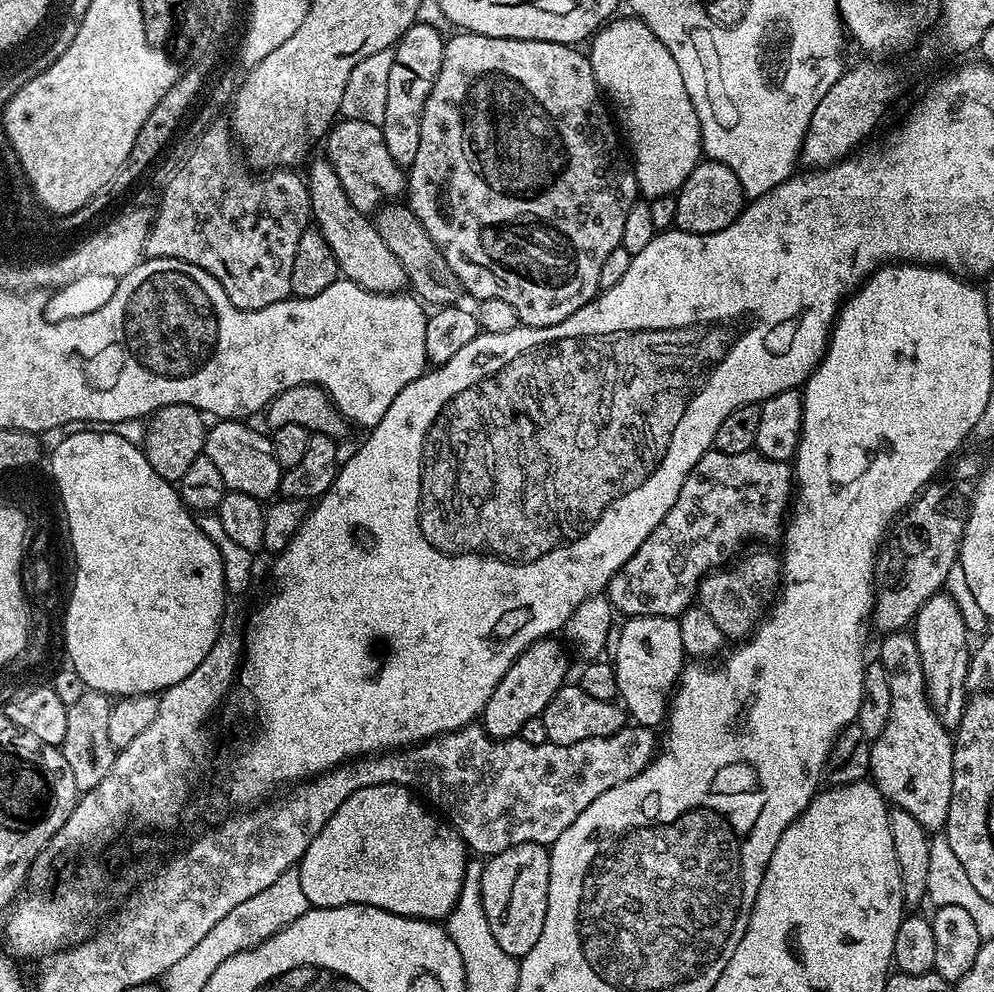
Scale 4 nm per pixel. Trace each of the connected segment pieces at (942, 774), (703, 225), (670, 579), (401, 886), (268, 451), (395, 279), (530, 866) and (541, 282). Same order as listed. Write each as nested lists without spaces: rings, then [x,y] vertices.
[[[911,631],[890,632],[881,640],[884,641],[880,644],[878,662],[888,670],[890,722],[886,722],[886,730],[882,730],[878,739],[871,741],[870,780],[889,805],[906,810],[929,833],[936,834],[943,829],[946,814],[950,814],[954,736],[942,726],[928,701],[922,658]]]
[[[707,158],[696,165],[675,197],[675,227],[690,234],[714,234],[718,230],[726,230],[726,226],[736,221],[746,207],[746,197],[738,176],[728,166]]]
[[[709,450],[696,463],[694,470],[690,470],[686,482],[682,482],[682,490],[678,490],[674,506],[666,510],[666,518],[654,526],[650,538],[646,538],[646,542],[642,542],[642,546],[638,546],[638,550],[634,550],[634,554],[616,571],[614,578],[610,578],[606,589],[607,600],[624,618],[679,618],[686,609],[693,607],[701,578],[735,560],[747,540],[766,542],[762,540],[781,539],[782,525],[793,496],[794,472],[785,461],[771,460],[755,450],[746,454],[722,454]]]
[[[375,784],[350,794],[350,798],[334,810],[326,826],[322,826],[310,846],[306,846],[306,854],[299,862],[298,871],[303,893],[311,907],[337,908],[347,904],[365,904],[390,914],[440,922],[454,910],[464,881],[464,867],[469,859],[469,849],[456,829],[435,811],[425,807],[409,789],[400,784]]]
[[[217,419],[216,425],[209,427],[204,434],[204,451],[203,455],[210,458],[210,462],[214,462],[215,468],[222,473],[222,482],[225,489],[230,492],[241,492],[242,494],[250,494],[256,500],[264,502],[269,498],[275,497],[280,491],[280,477],[282,469],[278,458],[274,458],[274,446],[271,439],[267,435],[264,436],[256,428],[251,428],[251,423],[244,420],[222,420]]]
[[[320,158],[309,166],[306,183],[312,220],[326,246],[333,251],[339,275],[371,292],[403,293],[409,283],[406,270],[402,270],[402,262],[398,262],[398,258],[394,258],[394,253],[390,251],[390,246],[382,242],[382,234],[378,234],[375,223],[365,213],[357,210],[350,198],[346,198],[346,190],[342,190],[342,182],[338,182],[338,174],[334,174],[327,158]]]
[[[519,844],[487,857],[484,864],[482,906],[486,910],[486,922],[490,922],[490,934],[494,934],[506,954],[517,958],[530,954],[534,942],[538,942],[538,934],[542,934],[542,922],[546,922],[550,890],[548,853],[543,844]]]
[[[463,30],[455,34],[457,36],[449,35],[445,39],[442,70],[438,70],[438,78],[434,80],[430,98],[426,98],[426,106],[422,110],[418,155],[406,172],[407,207],[411,208],[418,222],[426,226],[426,234],[430,234],[438,250],[442,250],[442,258],[446,258],[450,270],[460,279],[461,289],[467,295],[469,292],[473,301],[502,298],[502,302],[510,302],[510,306],[514,306],[523,327],[554,326],[570,318],[570,314],[582,310],[582,306],[596,299],[601,291],[598,274],[602,274],[602,266],[610,250],[620,247],[622,230],[626,227],[626,214],[630,214],[630,206],[638,200],[636,175],[622,147],[613,117],[600,112],[602,89],[596,85],[591,59],[585,53],[583,56],[579,47],[541,40],[490,38]]]

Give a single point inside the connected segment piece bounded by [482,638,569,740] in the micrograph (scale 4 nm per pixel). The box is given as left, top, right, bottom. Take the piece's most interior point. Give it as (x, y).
(542, 669)

